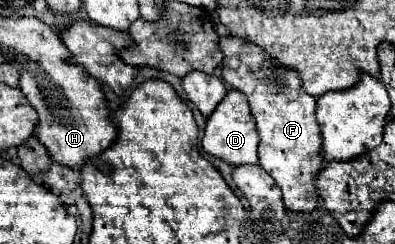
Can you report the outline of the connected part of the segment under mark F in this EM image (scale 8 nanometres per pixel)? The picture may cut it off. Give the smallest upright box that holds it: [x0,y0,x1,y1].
[219,37,323,213]

